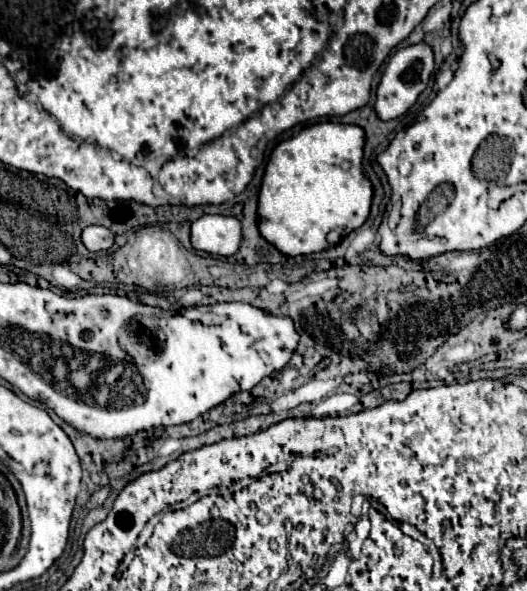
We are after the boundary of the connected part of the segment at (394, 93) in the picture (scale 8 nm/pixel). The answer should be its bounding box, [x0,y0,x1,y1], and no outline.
[375,45,433,121]

